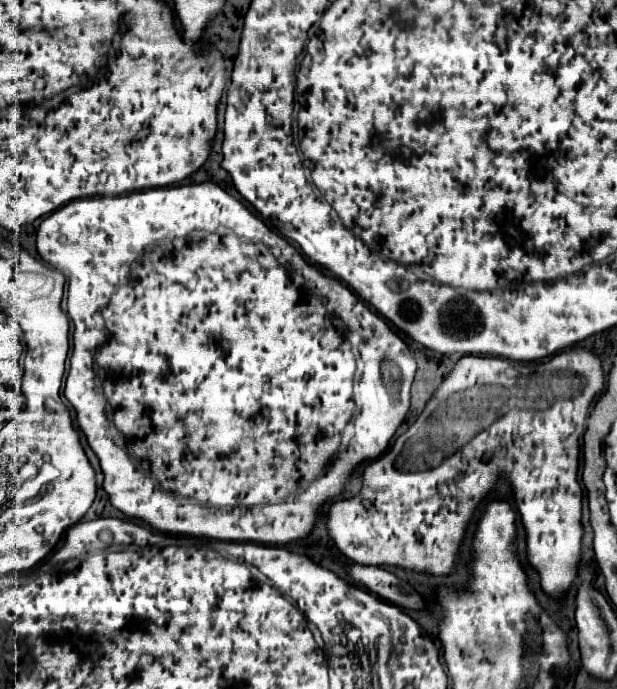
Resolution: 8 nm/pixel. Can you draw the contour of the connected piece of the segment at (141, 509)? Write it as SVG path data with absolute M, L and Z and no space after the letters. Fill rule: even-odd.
M213 182L193 183L189 186L149 188L149 190L139 190L139 192L131 192L125 196L111 196L111 198L103 196L103 198L73 200L67 206L49 214L41 222L41 226L37 230L37 252L47 264L57 268L57 272L61 272L65 276L65 282L66 278L69 278L67 316L71 318L75 330L73 330L73 352L71 352L71 360L69 360L71 364L69 364L69 374L67 374L63 394L69 400L69 404L75 408L79 428L87 436L91 450L97 454L97 458L101 462L101 470L105 474L103 488L109 494L109 502L111 502L111 506L121 510L125 516L143 520L145 524L149 524L151 528L155 528L159 532L205 536L205 538L227 540L227 542L259 542L259 544L287 544L293 540L307 538L311 534L319 514L321 514L321 508L325 504L333 502L343 492L345 484L349 482L349 476L355 472L355 468L359 464L375 460L387 450L389 440L393 438L393 434L397 432L397 428L405 420L405 414L409 412L409 400L411 400L409 390L411 390L411 382L413 382L413 376L417 370L417 364L415 364L415 358L413 358L409 346L391 330L391 326L385 322L383 317L373 312L365 302L361 302L339 280L323 276L319 270L311 268L311 264L303 264L299 268L301 270L299 274L297 274L295 266L285 266L285 264L291 264L291 252L295 252L293 246L287 240L283 240L281 236L277 236L275 232L271 232L255 214L251 214L241 202L237 202L231 194L227 194L221 186L217 186ZM103 320L105 320L105 336L107 336L105 344L103 344L103 330L99 330L99 326L103 326ZM99 344L103 344L103 346L97 350L95 362L101 368L105 368L107 380L111 382L111 386L103 386L103 394L105 394L107 402L113 404L111 408L115 408L111 424L119 430L121 440L125 442L123 448L119 448L119 444L115 444L109 436L109 424L107 424L107 418L103 414L103 398L99 398L99 394L95 394L95 384L91 382L91 378L95 378L91 354L93 354L95 346L99 346ZM283 394L287 394L287 404L285 404L283 414L247 414L247 410L263 410L263 402L271 402L271 398L283 398ZM353 416L355 416L355 420L353 420L355 422L355 436L351 440L351 446L345 452L339 452L341 434L345 432L345 426ZM167 434L179 434L179 450L175 450L175 442L171 442L171 438L167 438ZM155 450L165 450L167 460L163 458L163 452L157 454L157 460L155 460L155 456L151 456L151 454L155 454Z

